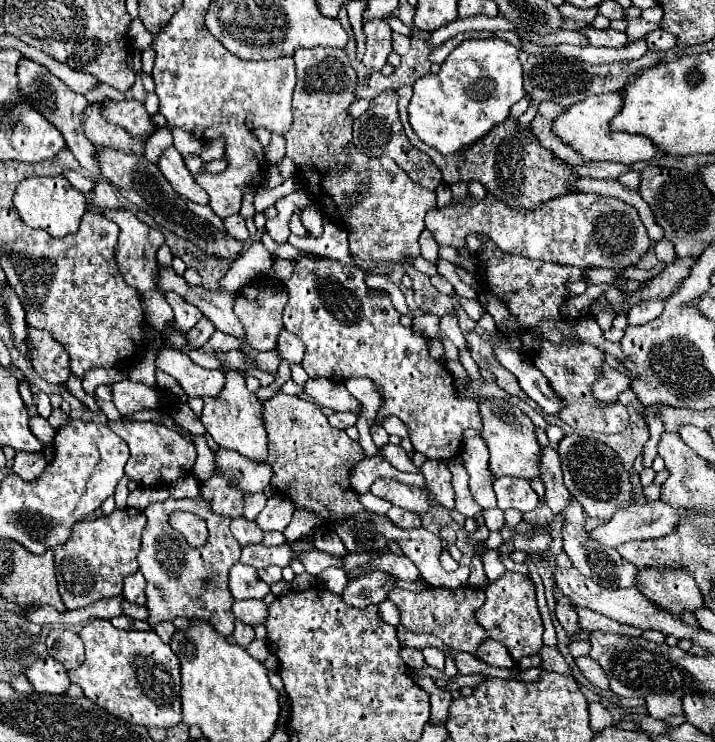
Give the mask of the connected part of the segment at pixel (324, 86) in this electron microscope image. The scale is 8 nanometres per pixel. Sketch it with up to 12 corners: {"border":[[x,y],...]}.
{"border":[[296,49],[286,157],[352,255],[400,265],[418,309],[452,297],[410,263],[436,193],[352,145],[346,51]]}

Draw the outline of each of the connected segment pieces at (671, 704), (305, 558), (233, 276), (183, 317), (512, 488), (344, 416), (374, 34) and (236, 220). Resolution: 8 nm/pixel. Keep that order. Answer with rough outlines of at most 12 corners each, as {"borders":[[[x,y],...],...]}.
{"borders":[[[648,695],[646,707],[654,719],[682,713],[682,701],[672,695]],[[310,549],[296,555],[306,573],[318,577],[328,567],[342,567],[340,557]],[[252,241],[220,279],[220,291],[240,293],[272,267],[262,241]],[[166,293],[174,325],[190,331],[202,313],[176,293]],[[498,477],[498,507],[536,509],[538,495],[522,477]],[[334,413],[328,421],[334,429],[356,425],[354,413]],[[384,17],[364,21],[366,67],[380,71],[392,51]],[[232,215],[224,219],[226,231],[246,241],[248,229],[240,215]]]}

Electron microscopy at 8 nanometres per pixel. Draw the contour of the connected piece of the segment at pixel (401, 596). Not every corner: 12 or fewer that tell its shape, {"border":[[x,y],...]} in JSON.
{"border":[[476,587],[392,589],[402,625],[474,653],[486,639]]}

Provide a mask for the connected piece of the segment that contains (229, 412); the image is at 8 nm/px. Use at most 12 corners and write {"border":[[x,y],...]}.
{"border":[[226,373],[206,397],[212,439],[252,461],[266,457],[262,401],[244,375]]}

